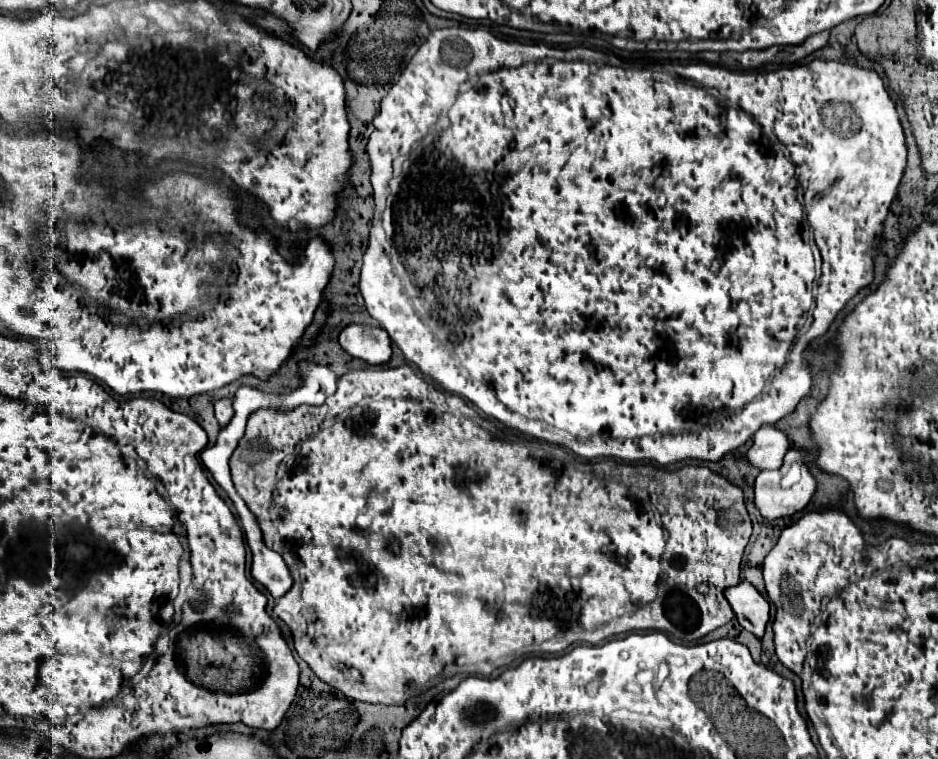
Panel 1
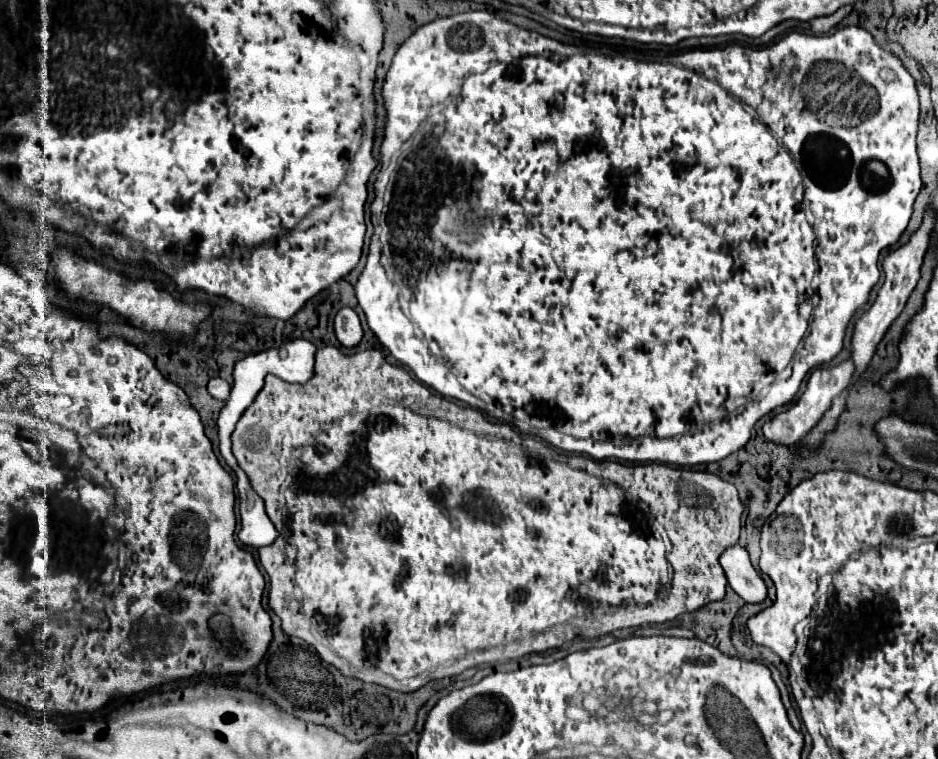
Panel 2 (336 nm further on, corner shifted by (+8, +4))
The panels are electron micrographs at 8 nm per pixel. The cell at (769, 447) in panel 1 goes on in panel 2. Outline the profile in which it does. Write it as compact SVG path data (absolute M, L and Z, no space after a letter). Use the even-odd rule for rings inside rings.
M844 360L842 364L834 366L834 368L816 368L808 380L808 388L806 392L800 396L800 400L790 406L788 410L772 416L770 420L764 422L762 430L764 430L764 436L774 442L774 444L782 444L782 446L792 446L796 442L800 442L808 432L810 428L822 418L822 414L830 408L830 402L834 396L838 396L846 386L848 386L848 380L854 372L854 366L850 360Z

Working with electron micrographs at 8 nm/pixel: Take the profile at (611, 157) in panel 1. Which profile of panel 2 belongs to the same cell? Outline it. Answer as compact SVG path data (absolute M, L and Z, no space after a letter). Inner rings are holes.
M464 12L464 14L456 14L456 16L448 16L448 18L436 18L436 20L434 20L434 22L428 22L428 24L424 24L424 26L420 26L420 28L418 28L418 30L416 30L416 32L414 32L414 34L412 34L412 36L410 36L410 38L406 38L406 40L404 40L404 42L402 42L402 46L400 46L400 48L398 48L398 52L396 52L396 56L394 56L394 60L392 60L392 66L390 66L390 70L388 70L388 72L386 72L386 80L384 80L384 84L382 84L382 98L384 98L384 108L386 108L386 126L384 126L384 138L382 138L382 146L380 146L380 162L381 162L381 166L382 166L382 168L381 168L381 169L382 169L382 170L380 170L380 174L378 174L378 180L376 180L376 188L378 188L378 200L380 200L380 202L378 202L378 204L380 204L380 210L378 210L378 212L380 212L380 214L378 214L378 224L380 224L380 228L382 228L382 232L380 232L380 236L378 236L378 228L374 228L374 234L372 234L372 242L370 242L370 254L368 254L368 262L366 262L366 266L364 266L364 270L362 270L362 274L360 274L360 276L358 276L358 282L356 282L356 298L358 298L358 304L360 304L360 308L362 308L362 310L364 310L364 314L366 314L366 320L368 320L368 326L370 326L370 330L372 330L372 332L374 332L374 334L376 334L376 338L378 338L378 340L380 340L380 342L382 342L382 344L384 344L384 346L386 346L386 348L388 348L388 350L390 350L390 354L392 354L392 356L394 356L394 358L396 358L396 360L398 360L398 362L402 362L402 364L404 364L404 366L408 366L408 368L410 368L410 370L412 370L412 372L414 372L414 374L416 374L416 378L418 378L418 380L420 380L420 382L422 382L422 384L426 384L426 386L428 386L428 388L432 388L432 390L436 390L436 392L438 392L438 394L442 394L442 396L446 396L446 398L454 398L454 400L460 400L460 402L464 402L464 404L466 404L466 406L470 406L470 408L476 408L476 410L480 410L480 412L484 412L484 414L486 414L486 416L492 416L492 418L496 418L496 420L500 420L500 422L506 422L506 424L510 424L510 426L514 426L514 428L516 428L516 430L520 430L520 432L522 432L522 434L534 434L534 436L538 436L538 438L542 438L542 440L546 440L546 442L550 442L550 444L552 444L552 446L556 446L556 449L557 449L557 448L559 448L559 449L560 449L560 450L562 450L562 451L563 451L563 452L568 452L568 453L575 453L575 454L583 454L583 455L586 455L586 456L590 456L590 458L594 458L594 460L604 460L604 458L616 458L616 460L622 460L622 462L640 462L640 464L644 464L644 462L662 462L662 464L674 464L674 466L696 466L696 464L710 464L710 462L720 462L720 460L724 460L724 458L726 458L726 456L730 456L730 454L734 454L734 452L738 452L738 450L740 450L740 448L742 448L742 446L744 446L744 444L746 444L746 442L748 442L748 440L750 440L750 432L752 432L752 426L754 426L754 424L756 424L756 420L760 420L760 418L762 418L762 416L766 416L766 414L768 414L768 412L770 412L770 410L774 410L774 408L778 408L778 406L786 406L786 404L790 404L790 402L792 402L792 400L794 400L794 396L796 396L796 392L798 392L798 390L800 390L800 384L802 384L802 380L804 380L804 376L806 376L806 374L808 374L808 372L810 372L810 370L812 370L812 368L818 368L818 366L824 366L824 364L828 364L828 362L830 362L830 360L832 360L832 358L834 358L834 356L838 356L838 354L840 354L840 351L841 351L841 350L842 350L842 348L843 348L843 342L844 342L844 336L845 336L845 331L846 331L846 329L847 329L847 327L848 327L848 324L849 324L849 322L850 322L850 318L852 318L852 314L854 314L854 312L856 312L856 310L858 310L858 308L860 308L860 306L862 306L862 304L866 304L866 300L868 300L868 294L870 294L870 290L872 290L872 288L874 288L874 284L876 284L876 282L878 282L878 278L880 278L880 270L878 270L878 258L880 258L880 254L882 254L882 250L888 250L888 248L890 248L890 246L894 246L894 244L896 244L896 242L898 242L898 238L900 238L900 234L902 234L902 232L904 232L904 230L906 230L906 226L908 226L908 220L910 220L910 216L912 216L912 204L914 204L914 200L916 200L916 196L918 196L918 192L920 192L920 186L922 186L922 182L920 182L920 164L918 164L918 154L916 154L916 130L918 130L918 92L916 92L916 86L914 86L914 78L912 78L912 76L910 76L910 74L908 74L908 70L906 70L906 68L904 68L904 66L902 66L902 62L900 62L900 60L898 60L898 58L896 58L896 56L892 56L892 54L890 54L890 52L886 52L886 50L882 50L882 48L878 48L878 46L876 46L876 42L874 42L874 38L872 38L872 34L870 34L870 32L866 32L866 30L864 30L864 28L860 28L860 26L846 26L846 28L840 28L840 30L836 30L836 34L826 34L826 36L810 36L810 34L800 34L800 32L794 32L794 34L790 34L790 36L786 36L786 38L782 38L782 40L780 40L780 42L776 42L776 44L772 44L772 46L766 46L766 47L765 47L765 48L753 48L753 47L746 47L746 46L742 46L742 45L740 45L740 44L737 44L737 43L732 43L732 44L729 44L729 45L727 45L727 46L725 46L725 48L721 48L721 47L716 47L716 48L714 48L714 49L709 49L709 50L688 50L688 52L684 52L684 54L678 54L678 53L675 53L675 54L670 54L670 55L669 55L669 56L667 56L667 57L666 57L666 56L664 56L664 57L663 57L663 58L659 58L659 59L658 59L658 60L657 60L657 58L656 58L656 60L655 60L655 59L654 59L654 58L656 58L656 56L655 56L655 57L654 57L654 54L650 54L650 55L648 55L648 54L645 54L645 53L642 53L642 52L639 52L639 51L636 51L636 50L632 50L632 53L631 53L631 52L630 52L630 53L629 53L629 52L628 52L628 53L627 53L627 52L626 52L626 53L618 53L618 54L604 54L604 53L603 53L603 52L601 52L601 51L600 51L600 50L599 50L599 49L595 49L595 48L592 48L592 47L588 47L588 46L586 46L586 45L575 45L575 44L564 44L564 43L562 43L562 42L558 42L558 40L550 40L550 38L548 38L548 36L542 36L542 34L538 34L538 32L536 32L536 31L533 31L533 30L532 30L532 31L531 31L531 30L528 30L528 29L525 29L525 28L523 28L523 27L520 27L520 26L517 26L517 25L515 25L515 24L513 24L513 23L511 23L511 22L508 22L508 21L506 21L506 20L504 20L504 19L502 19L502 18L500 18L500 17L499 17L499 16L497 16L497 15L496 15L496 14L493 14L493 13L489 13L489 12ZM466 24L478 24L478 26L466 26ZM562 45L567 45L567 46L562 46ZM566 47L567 47L567 48L566 48ZM562 50L569 50L569 51L568 51L568 52L562 52ZM496 62L498 62L498 64L496 64ZM500 62L502 62L502 64L500 64ZM466 74L470 74L470 76L466 76ZM448 96L452 96L452 100L450 100L450 104L448 104L448 106L446 106L446 110L442 110L442 114L444 114L444 120L446 120L446 122L444 122L444 124L430 124L430 122L426 122L426 124L422 124L422 122L424 122L424 120L426 120L426 118L428 118L428 110L430 110L430 108L432 108L432 106L434 106L434 104L440 104L440 102L444 102L444 100L446 100L446 98L448 98ZM742 104L748 104L748 106L756 106L756 112L758 112L758 114L760 114L760 116L762 116L762 120L766 120L766 124L764 124L764 122L762 122L762 120L758 120L758 118L754 118L754 116L752 116L752 114L750 114L750 112L748 112L748 110L746 110L746 108L744 108L744 106L742 106ZM420 124L422 124L422 126L420 126ZM418 126L420 126L420 130L418 130ZM766 126L768 126L768 128L766 128ZM416 130L418 130L418 142L420 142L420 158L416 158L416 156L418 156L418 154L416 154L416 152L418 152L418 148L414 148L414 146L410 146L410 144L412 144L412 138L414 138L414 134L416 134ZM786 148L788 148L788 152L790 152L790 156L786 156ZM792 156L794 156L794 160L792 160ZM872 160L878 160L878 162L882 162L882 164L884 164L884 166L886 166L886 170L888 170L888 180L884 180L884 182L882 182L882 184L874 184L874 178L868 178L868 176L866 176L866 172L864 172L864 170L866 170L866 166L868 166L868 162L872 162ZM794 164L796 164L796 166L794 166ZM800 172L802 172L802 176L800 176ZM803 178L804 178L804 180L803 180ZM805 184L806 184L806 185L805 185ZM812 228L813 228L813 229L812 229ZM812 230L813 230L813 231L812 231ZM740 242L742 242L742 244L744 244L744 246L742 246L742 244L740 244ZM746 244L748 244L748 246L746 246ZM750 244L752 244L752 246L750 246ZM740 252L742 252L742 254L740 254ZM740 256L742 256L742 258L740 258ZM730 284L732 284L732 286L730 286ZM819 296L820 296L820 298L819 298ZM819 302L820 302L820 304L819 304ZM817 306L818 306L818 308L816 308L816 307L817 307ZM815 308L816 308L816 310L815 310ZM793 367L794 367L794 368L793 368ZM791 373L792 373L792 374L791 374ZM789 377L790 377L790 378L789 378ZM787 379L788 379L788 380L787 380ZM774 383L775 383L775 384L774 384ZM776 384L778 384L778 388L774 388L774 386L776 386ZM528 426L530 426L530 428L534 428L534 430L528 430ZM548 434L552 434L552 436L548 436ZM554 434L556 434L556 436L554 436ZM684 434L686 434L686 436L684 436ZM650 438L652 438L652 444L600 444L600 442L644 442L644 440L650 440Z

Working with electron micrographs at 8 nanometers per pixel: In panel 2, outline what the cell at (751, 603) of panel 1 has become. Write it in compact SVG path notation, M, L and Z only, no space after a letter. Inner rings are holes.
M742 546L728 548L720 558L730 588L744 598L746 604L760 604L766 600L766 586L760 574L750 564L748 552Z

